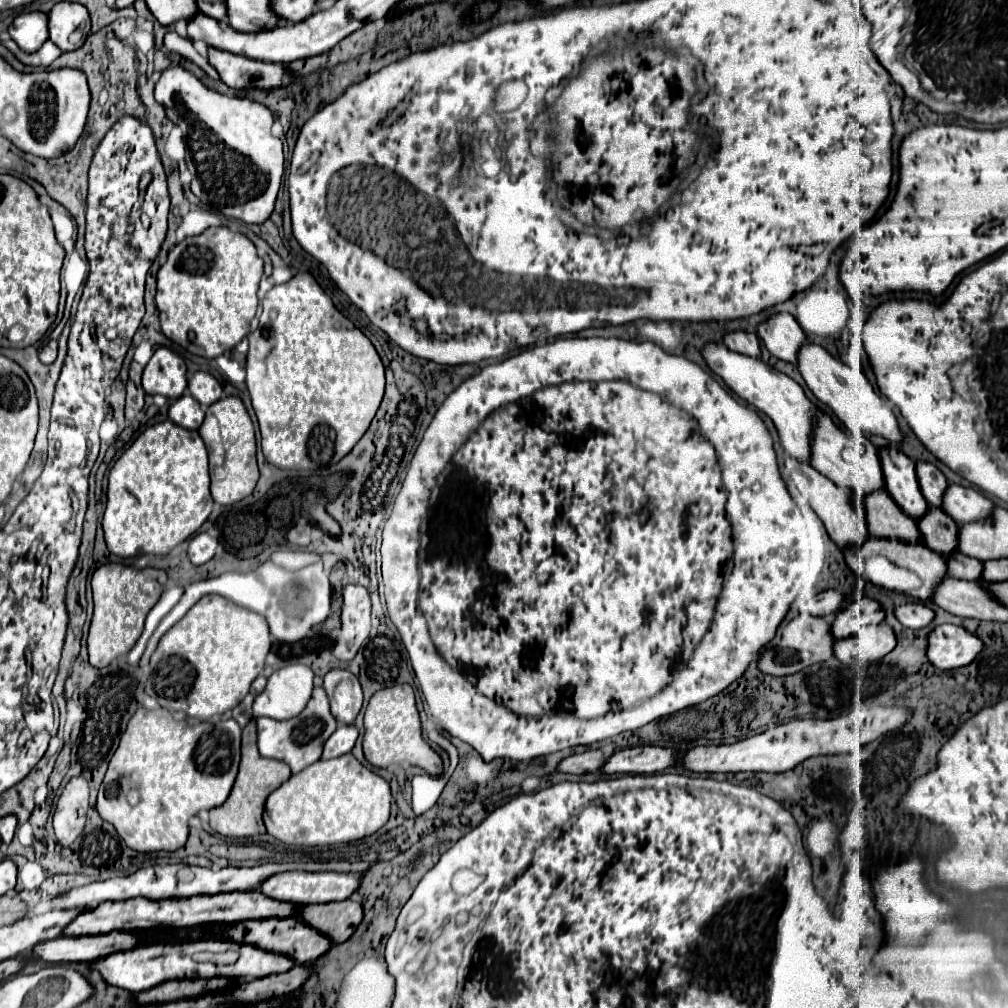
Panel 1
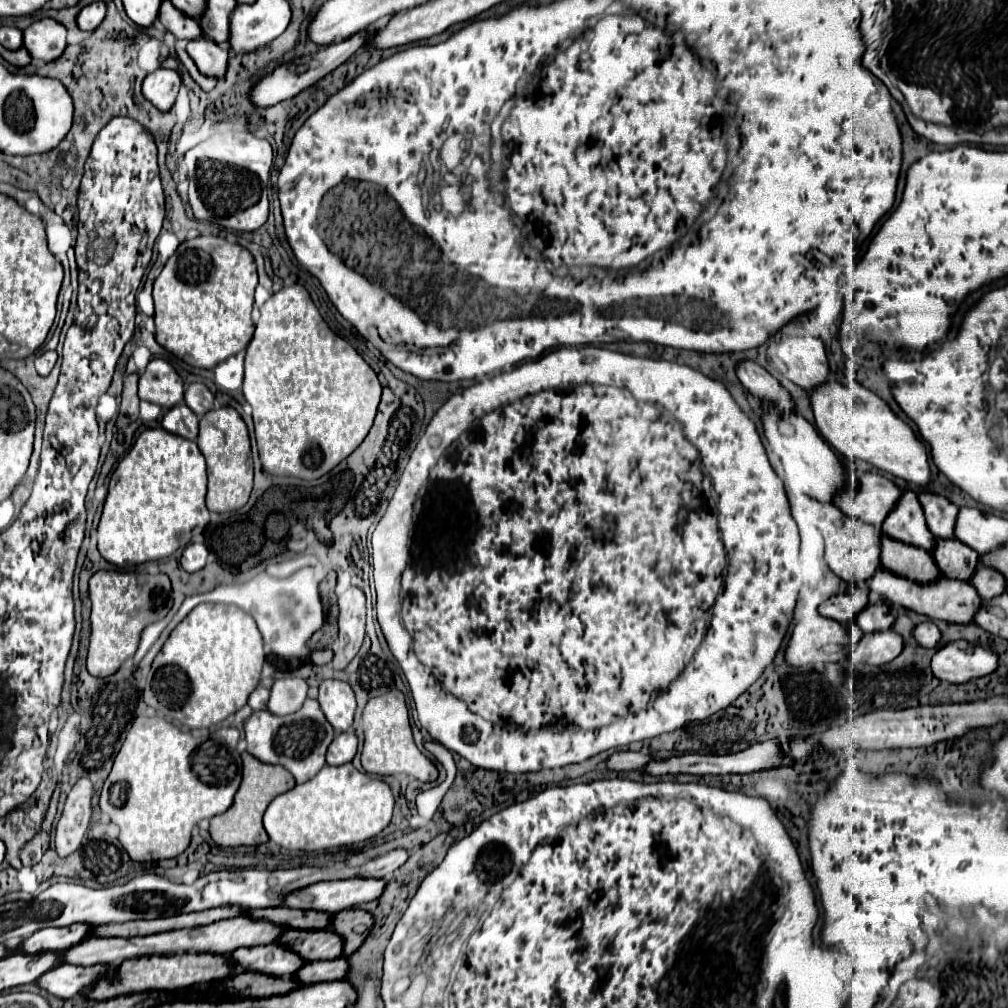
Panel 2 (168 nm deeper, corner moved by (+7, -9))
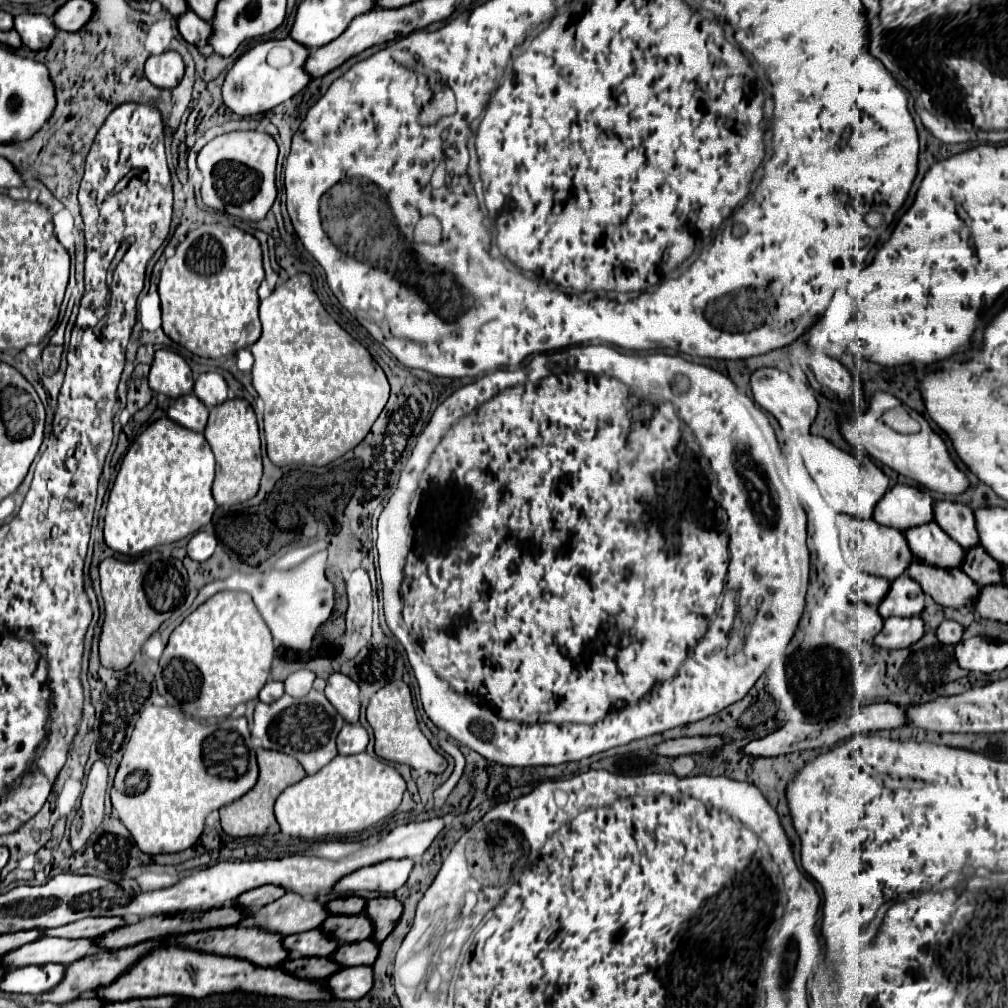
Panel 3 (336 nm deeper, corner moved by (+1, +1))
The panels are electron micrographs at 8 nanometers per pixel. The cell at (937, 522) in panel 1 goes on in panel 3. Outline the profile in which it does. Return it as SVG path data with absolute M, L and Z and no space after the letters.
M981 546L969 548L965 552L961 570L979 586L1001 582L1001 564L991 556L987 556L987 552Z

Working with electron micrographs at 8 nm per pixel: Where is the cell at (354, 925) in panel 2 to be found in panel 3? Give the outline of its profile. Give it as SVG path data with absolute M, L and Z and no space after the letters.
M375 898L367 902L365 908L365 916L369 916L371 924L375 924L375 932L373 932L373 940L381 942L395 926L395 922L401 916L401 902L397 898Z

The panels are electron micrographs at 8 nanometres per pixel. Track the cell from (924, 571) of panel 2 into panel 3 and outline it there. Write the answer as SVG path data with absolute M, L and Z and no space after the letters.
M913 560L907 574L913 576L925 594L943 606L969 606L979 592L979 586L963 574L961 568L939 568L929 566L923 560Z

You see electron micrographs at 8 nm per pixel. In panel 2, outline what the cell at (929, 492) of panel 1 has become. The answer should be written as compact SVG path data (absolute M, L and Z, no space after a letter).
M919 494L919 502L923 506L925 520L933 536L939 540L955 538L955 522L959 508L937 494Z

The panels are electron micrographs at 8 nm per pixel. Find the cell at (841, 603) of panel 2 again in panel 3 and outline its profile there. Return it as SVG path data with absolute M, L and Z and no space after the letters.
M869 576L869 590L867 590L867 586L863 586L863 592L857 596L859 598L863 596L861 600L865 600L871 606L879 606L879 600L885 598L887 590L889 590L889 580L879 578L879 576Z

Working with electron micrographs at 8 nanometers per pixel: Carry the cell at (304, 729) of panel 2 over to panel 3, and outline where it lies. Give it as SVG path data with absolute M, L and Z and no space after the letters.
M311 690L303 698L291 698L283 694L279 700L265 704L257 702L255 720L251 734L261 740L261 746L267 750L279 750L299 760L307 774L319 772L333 756L337 756L335 738L343 726L343 718L331 706L323 692Z

